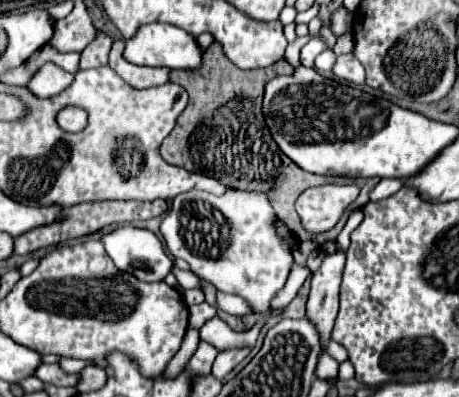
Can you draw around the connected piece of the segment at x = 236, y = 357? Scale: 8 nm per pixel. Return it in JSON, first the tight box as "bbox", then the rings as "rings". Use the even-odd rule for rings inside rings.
{"bbox":[212,347,250,379],"rings":[[[238,347],[238,349],[220,351],[218,357],[216,357],[216,361],[214,361],[214,367],[212,367],[214,377],[224,379],[224,375],[230,373],[232,367],[236,367],[248,353],[250,353],[250,347]]]}

